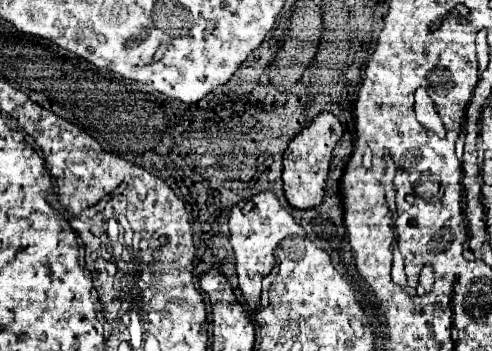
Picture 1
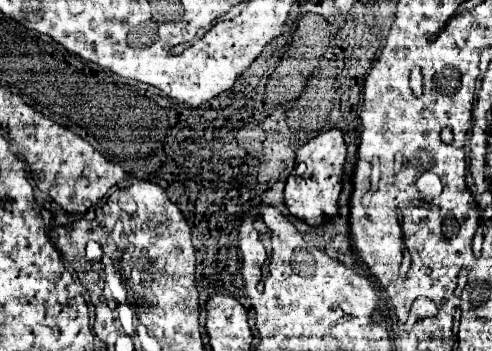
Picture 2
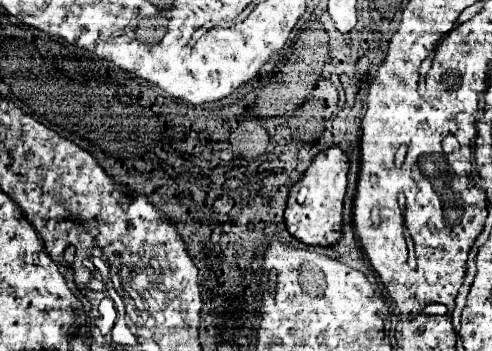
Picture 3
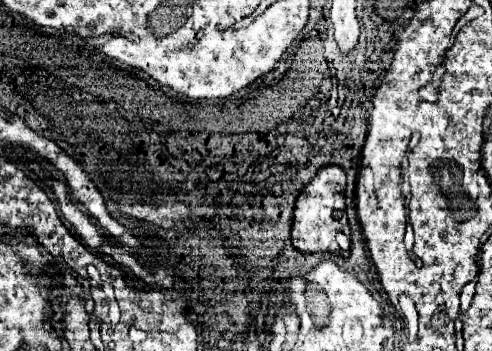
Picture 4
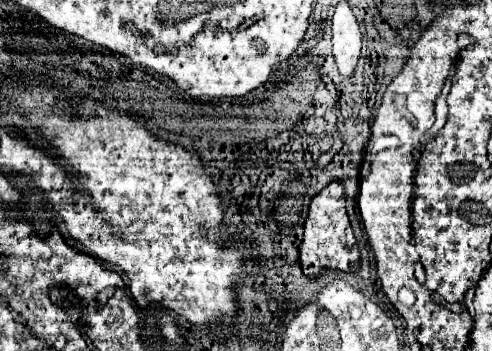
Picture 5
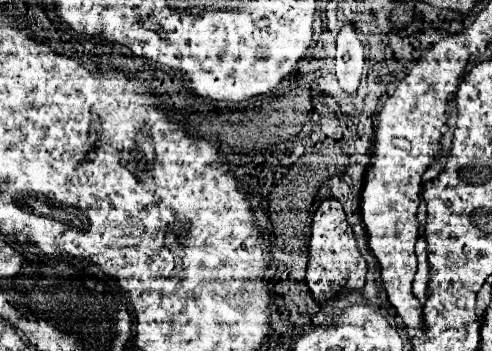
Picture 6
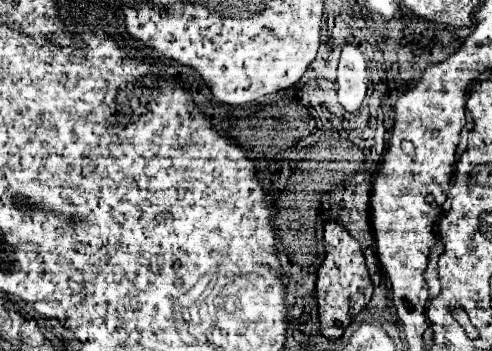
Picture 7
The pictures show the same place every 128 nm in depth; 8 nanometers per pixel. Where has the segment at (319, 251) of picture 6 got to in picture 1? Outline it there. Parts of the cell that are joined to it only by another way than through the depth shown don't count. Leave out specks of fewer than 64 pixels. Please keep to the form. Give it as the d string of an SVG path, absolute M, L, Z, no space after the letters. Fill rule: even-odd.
M320 112L308 126L304 126L304 130L300 130L290 140L290 144L284 152L284 172L282 172L284 194L286 194L286 200L290 206L312 208L312 206L318 206L322 202L332 150L340 142L342 132L344 132L342 124L334 114ZM314 168L316 168L316 172L314 172Z

